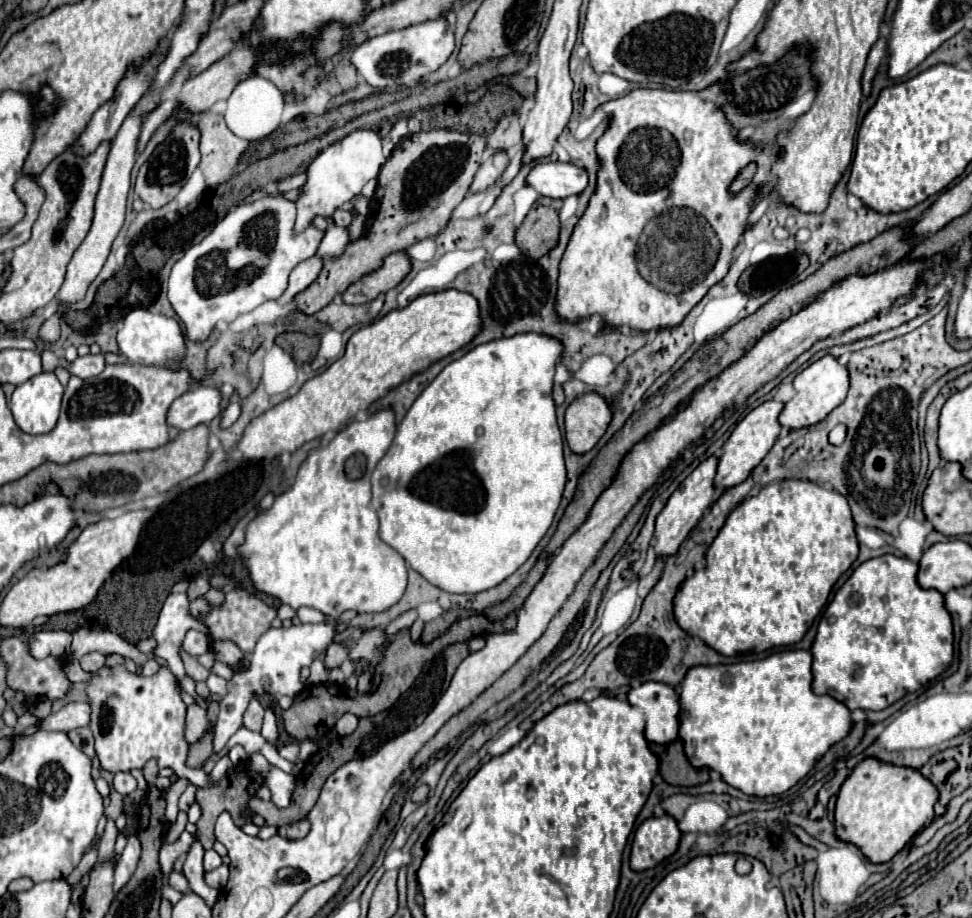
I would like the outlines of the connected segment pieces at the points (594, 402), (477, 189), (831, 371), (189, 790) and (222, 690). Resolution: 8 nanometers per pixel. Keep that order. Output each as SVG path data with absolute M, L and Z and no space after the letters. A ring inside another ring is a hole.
M584 393L566 409L566 441L576 455L588 453L612 421L610 401L600 393Z
M504 151L488 155L488 159L480 165L480 169L470 185L470 193L482 193L488 187L492 187L498 181L498 177L504 173L506 165L508 165L508 155Z
M830 355L818 359L808 369L804 369L796 375L796 379L794 379L796 395L784 405L784 409L780 413L780 425L794 431L794 429L802 429L802 427L820 423L834 407L838 407L846 399L848 387L850 387L848 371L844 365L838 363L838 359L834 359Z
M189 784L183 794L181 795L179 802L178 802L178 807L179 810L187 812L195 801L195 793L197 791L197 787L193 784Z
M210 673L206 685L208 685L208 689L210 689L212 695L214 695L214 693L218 693L218 695L226 695L226 679L222 679L222 677Z

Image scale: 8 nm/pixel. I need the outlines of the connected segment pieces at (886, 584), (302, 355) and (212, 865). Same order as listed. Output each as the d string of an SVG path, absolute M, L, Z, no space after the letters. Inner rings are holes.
M882 555L856 567L850 579L836 591L832 603L820 617L810 651L814 657L814 693L836 697L850 711L880 711L904 695L918 691L950 667L954 659L954 625L944 607L944 595L936 589L922 589L918 585L918 563L906 557Z
M284 333L276 339L276 343L278 343L278 347L282 347L284 351L290 353L290 357L296 361L296 365L302 367L302 365L314 361L318 347L320 347L320 337L318 335L308 337L304 333Z
M208 849L206 855L204 855L204 871L212 871L220 865L222 865L222 857L214 849Z

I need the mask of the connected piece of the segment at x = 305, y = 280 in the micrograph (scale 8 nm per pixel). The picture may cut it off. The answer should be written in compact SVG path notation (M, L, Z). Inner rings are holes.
M310 257L310 259L302 261L302 263L298 263L298 265L294 267L294 271L290 273L290 283L288 283L284 295L282 295L280 299L276 299L276 303L278 303L278 305L290 303L296 293L304 291L304 289L318 277L322 265L324 265L324 261L318 259L318 257Z

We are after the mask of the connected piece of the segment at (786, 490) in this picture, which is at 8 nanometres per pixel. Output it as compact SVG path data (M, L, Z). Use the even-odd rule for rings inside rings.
M784 479L762 487L760 493L746 497L728 515L706 553L708 567L688 577L676 593L674 615L678 625L726 657L798 643L828 603L838 577L858 559L854 527L848 501L838 491L828 491L804 479Z

